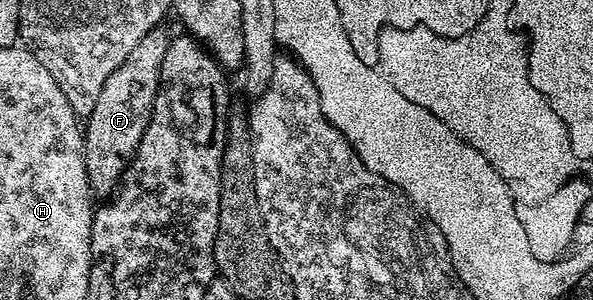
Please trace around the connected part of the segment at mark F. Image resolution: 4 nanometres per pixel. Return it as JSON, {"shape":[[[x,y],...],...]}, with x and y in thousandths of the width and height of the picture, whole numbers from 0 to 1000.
{"shape":[[[272,83],[255,93],[228,147],[228,163],[214,177],[214,203],[207,203],[207,217],[201,217],[201,230],[194,230],[180,270],[174,270],[174,297],[167,297],[167,337],[160,337],[153,377],[142,400],[147,603],[159,653],[189,653],[196,640],[231,507],[234,470],[241,470],[241,443],[258,373],[265,287],[272,277],[275,190],[288,127],[287,107],[278,107],[275,93]]]}

